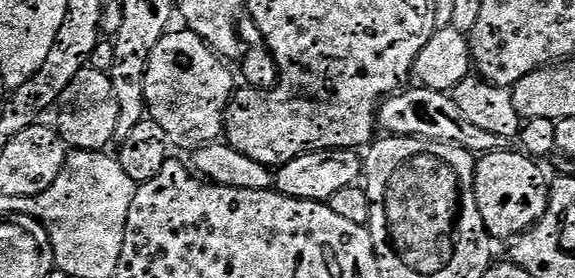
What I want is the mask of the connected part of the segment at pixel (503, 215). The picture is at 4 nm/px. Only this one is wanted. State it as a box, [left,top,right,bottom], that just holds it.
[475,151,549,238]

